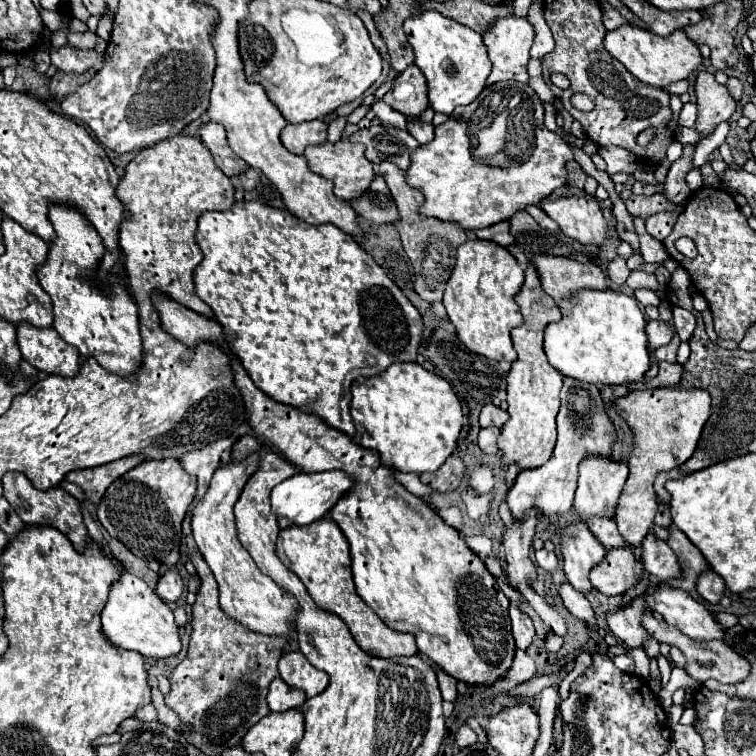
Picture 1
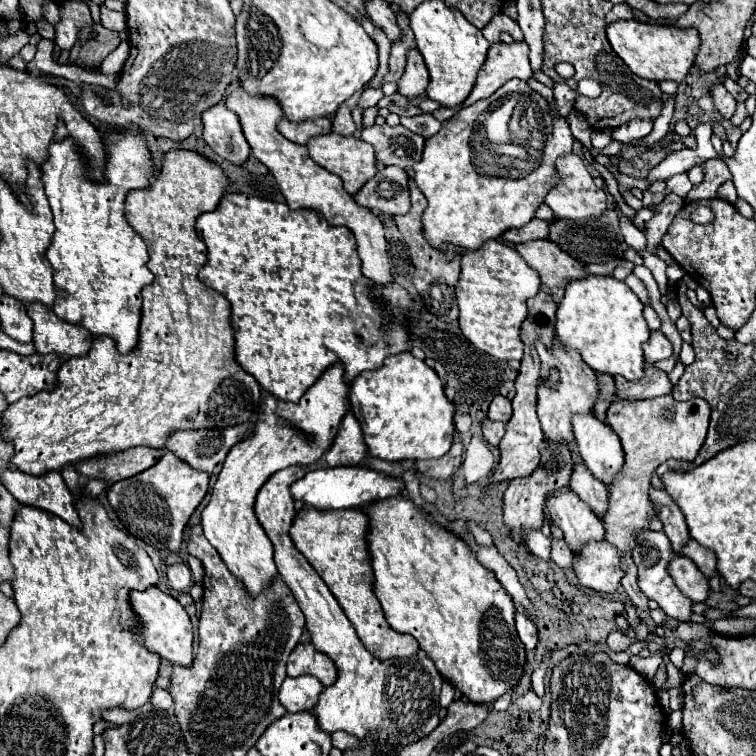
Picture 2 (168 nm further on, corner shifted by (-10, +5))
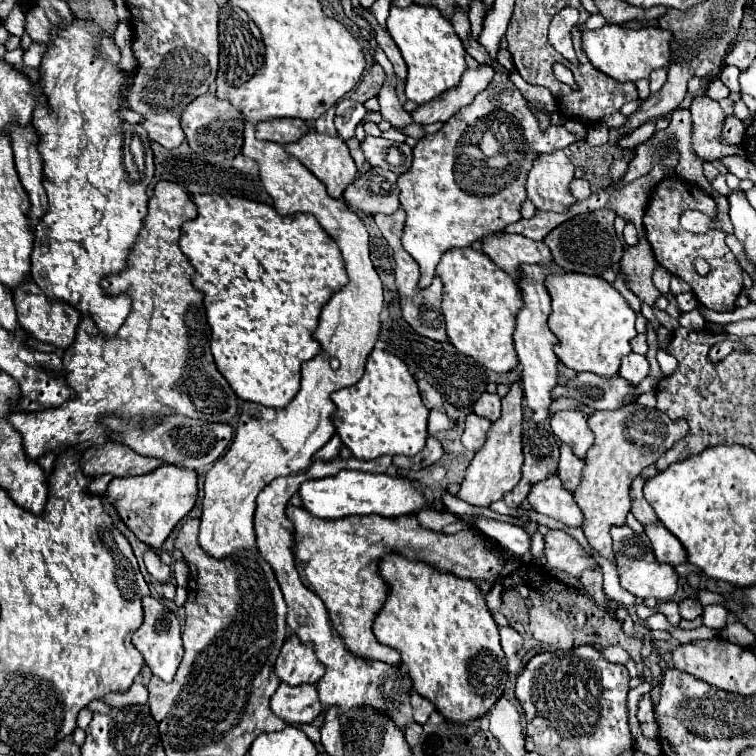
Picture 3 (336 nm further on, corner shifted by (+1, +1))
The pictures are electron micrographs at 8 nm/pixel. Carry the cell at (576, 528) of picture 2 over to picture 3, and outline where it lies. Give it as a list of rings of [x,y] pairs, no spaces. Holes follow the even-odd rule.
[[[549,476],[549,480],[533,484],[527,500],[533,510],[559,520],[565,526],[583,526],[583,512],[577,508],[573,494],[563,488],[559,476]]]

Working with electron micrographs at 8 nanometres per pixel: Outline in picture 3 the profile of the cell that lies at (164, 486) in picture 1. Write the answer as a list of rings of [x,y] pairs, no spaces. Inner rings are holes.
[[[161,464],[149,474],[113,478],[107,486],[107,500],[113,504],[123,524],[147,546],[161,550],[163,542],[175,528],[175,524],[193,508],[197,500],[197,472],[177,468],[173,464]]]

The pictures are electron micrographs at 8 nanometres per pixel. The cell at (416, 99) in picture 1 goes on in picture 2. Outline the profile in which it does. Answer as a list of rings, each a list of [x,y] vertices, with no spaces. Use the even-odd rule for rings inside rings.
[[[416,48],[408,50],[406,70],[398,82],[398,92],[406,98],[416,98],[426,92],[428,80],[430,76],[428,76],[428,70],[424,68],[424,58],[420,56],[420,52]]]

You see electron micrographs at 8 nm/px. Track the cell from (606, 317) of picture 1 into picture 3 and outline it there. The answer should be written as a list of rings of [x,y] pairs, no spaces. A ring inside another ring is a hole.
[[[551,274],[549,278],[545,278],[545,286],[551,294],[551,316],[549,316],[549,330],[557,336],[559,344],[557,344],[557,356],[559,360],[577,370],[577,372],[595,372],[599,376],[605,378],[613,378],[619,374],[619,366],[621,366],[621,358],[631,354],[631,340],[637,336],[635,330],[635,310],[627,304],[627,300],[603,278],[599,276],[587,276],[587,274]]]

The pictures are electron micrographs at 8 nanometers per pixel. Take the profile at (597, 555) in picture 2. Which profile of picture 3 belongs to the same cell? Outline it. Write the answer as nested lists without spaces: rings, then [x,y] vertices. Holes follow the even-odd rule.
[[[549,530],[545,536],[545,558],[551,568],[565,572],[569,578],[581,578],[585,570],[599,568],[597,560],[563,530]]]

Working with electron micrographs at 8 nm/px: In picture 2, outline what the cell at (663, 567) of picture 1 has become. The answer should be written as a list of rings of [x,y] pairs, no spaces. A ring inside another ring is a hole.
[[[676,556],[668,566],[670,576],[678,584],[678,588],[692,600],[692,602],[704,602],[710,586],[706,576],[696,568],[696,564],[690,558]]]

